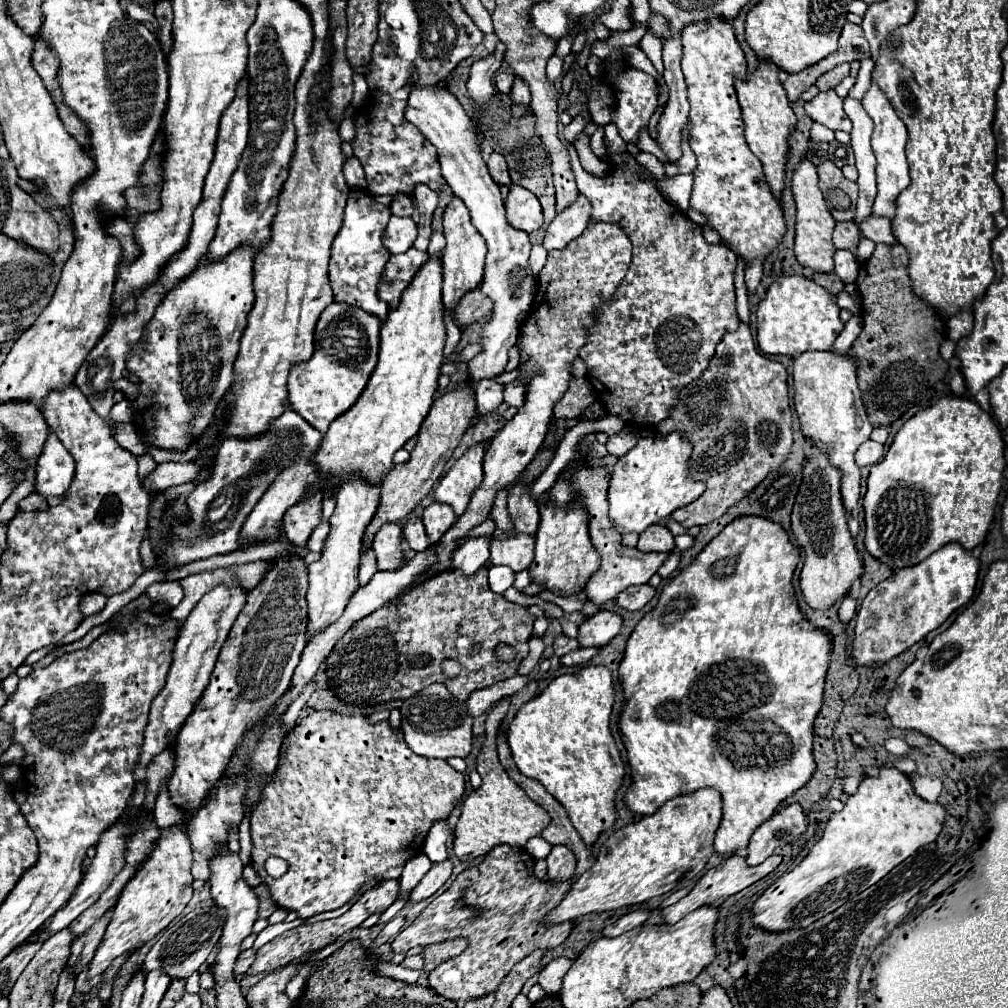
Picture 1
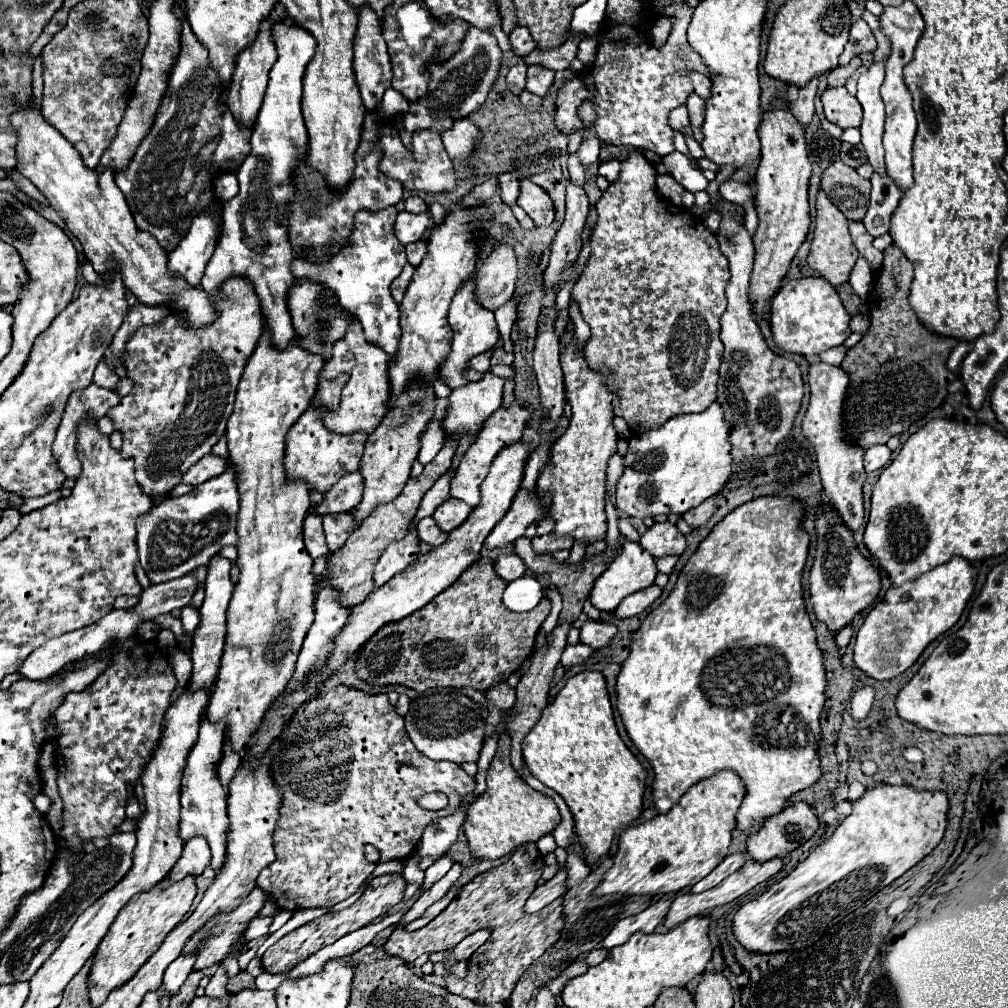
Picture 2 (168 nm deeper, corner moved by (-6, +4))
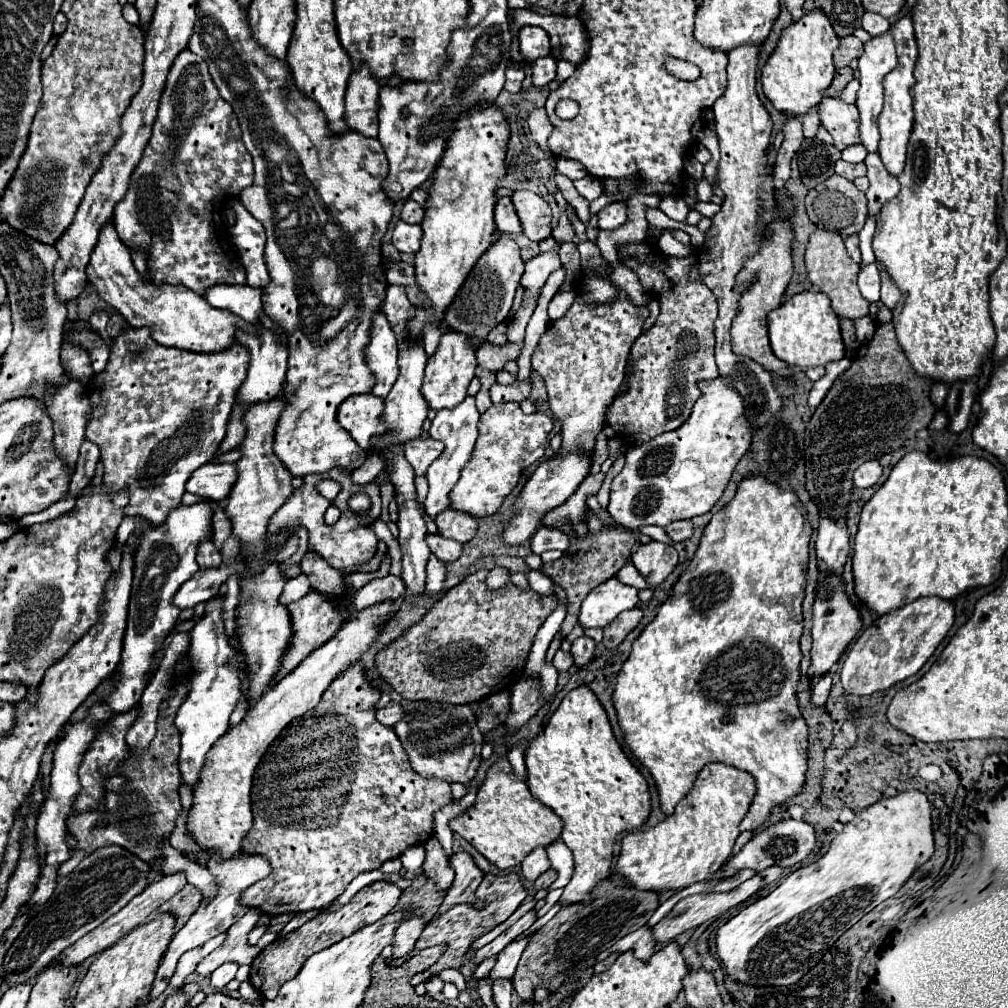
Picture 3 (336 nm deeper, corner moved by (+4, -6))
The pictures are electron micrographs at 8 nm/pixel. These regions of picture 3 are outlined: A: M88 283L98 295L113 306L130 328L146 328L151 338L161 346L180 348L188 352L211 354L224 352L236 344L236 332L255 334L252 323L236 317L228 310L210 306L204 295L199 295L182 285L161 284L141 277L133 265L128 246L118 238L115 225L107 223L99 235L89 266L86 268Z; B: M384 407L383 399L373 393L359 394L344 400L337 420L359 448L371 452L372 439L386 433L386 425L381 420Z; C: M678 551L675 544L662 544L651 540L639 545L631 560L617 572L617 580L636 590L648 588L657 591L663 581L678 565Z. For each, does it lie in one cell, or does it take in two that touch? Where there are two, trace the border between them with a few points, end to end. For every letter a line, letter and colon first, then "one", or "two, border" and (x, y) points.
A: one
B: one
C: two, border (630, 562), (644, 578), (648, 587)

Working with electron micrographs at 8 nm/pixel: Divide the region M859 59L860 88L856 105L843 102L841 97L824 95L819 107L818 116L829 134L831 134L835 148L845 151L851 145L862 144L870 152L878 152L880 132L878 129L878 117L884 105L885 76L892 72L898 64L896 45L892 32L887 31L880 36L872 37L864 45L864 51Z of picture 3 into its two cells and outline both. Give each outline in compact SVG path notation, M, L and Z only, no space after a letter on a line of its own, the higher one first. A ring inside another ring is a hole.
M887 31L880 36L872 37L871 40L864 45L862 56L858 59L861 77L856 105L860 115L860 138L862 138L862 145L867 149L868 153L878 152L878 144L880 141L878 117L884 105L883 81L885 76L887 76L889 72L892 72L898 64L896 45L892 32Z
M824 95L818 116L829 134L835 148L845 151L851 145L862 144L860 138L860 115L857 105L843 102L841 97Z

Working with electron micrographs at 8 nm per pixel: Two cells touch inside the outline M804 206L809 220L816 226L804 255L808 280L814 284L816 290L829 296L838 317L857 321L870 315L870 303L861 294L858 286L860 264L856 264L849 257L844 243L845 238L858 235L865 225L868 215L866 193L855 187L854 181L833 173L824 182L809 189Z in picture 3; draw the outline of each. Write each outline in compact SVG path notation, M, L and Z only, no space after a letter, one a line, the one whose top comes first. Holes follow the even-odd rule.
M833 173L824 182L817 184L815 188L809 189L804 206L809 220L816 227L840 234L841 239L858 235L865 225L868 215L866 193L855 187L854 181L846 180L837 173Z
M816 227L806 246L804 260L808 280L814 284L816 290L829 296L832 308L838 317L857 321L857 319L870 315L870 303L861 294L858 286L860 264L856 264L849 257L844 239L841 239L840 234Z

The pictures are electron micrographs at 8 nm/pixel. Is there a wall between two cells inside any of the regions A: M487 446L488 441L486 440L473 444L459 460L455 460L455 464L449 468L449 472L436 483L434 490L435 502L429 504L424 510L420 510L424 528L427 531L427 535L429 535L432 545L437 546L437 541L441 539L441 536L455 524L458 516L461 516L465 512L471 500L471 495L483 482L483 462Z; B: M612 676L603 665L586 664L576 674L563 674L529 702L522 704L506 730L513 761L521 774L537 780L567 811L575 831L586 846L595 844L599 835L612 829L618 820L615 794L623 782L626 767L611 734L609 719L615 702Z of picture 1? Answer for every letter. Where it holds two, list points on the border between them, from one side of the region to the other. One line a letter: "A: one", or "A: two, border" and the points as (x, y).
A: two, border (435, 501), (447, 503), (457, 517)
B: one

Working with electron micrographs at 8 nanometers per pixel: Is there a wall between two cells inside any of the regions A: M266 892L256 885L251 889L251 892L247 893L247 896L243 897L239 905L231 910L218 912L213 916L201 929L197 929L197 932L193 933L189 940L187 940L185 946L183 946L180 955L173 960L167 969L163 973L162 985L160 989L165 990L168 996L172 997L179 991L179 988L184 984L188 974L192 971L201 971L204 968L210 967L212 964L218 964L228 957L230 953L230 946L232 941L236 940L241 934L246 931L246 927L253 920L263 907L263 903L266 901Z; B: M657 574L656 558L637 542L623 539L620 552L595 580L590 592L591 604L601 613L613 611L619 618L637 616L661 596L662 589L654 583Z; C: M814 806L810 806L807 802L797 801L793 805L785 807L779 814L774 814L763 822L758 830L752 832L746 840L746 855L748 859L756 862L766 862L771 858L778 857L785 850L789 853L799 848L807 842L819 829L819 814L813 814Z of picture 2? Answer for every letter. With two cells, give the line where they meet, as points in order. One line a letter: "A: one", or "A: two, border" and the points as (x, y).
A: two, border (180, 955), (192, 954), (195, 957), (192, 965), (193, 970)
B: two, border (653, 583), (629, 593), (616, 606), (614, 611)
C: one

